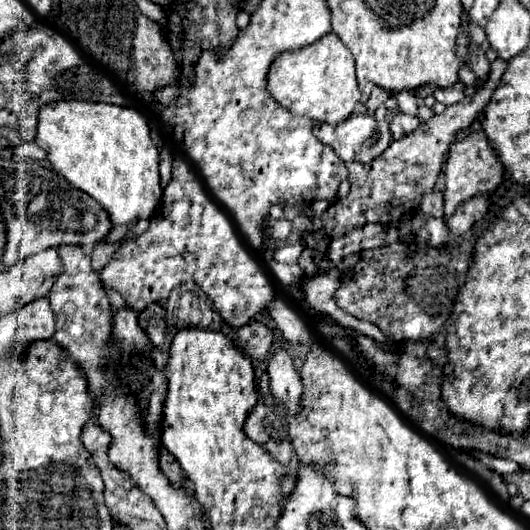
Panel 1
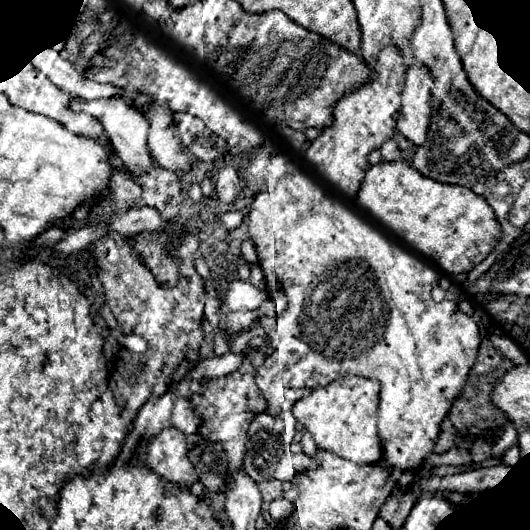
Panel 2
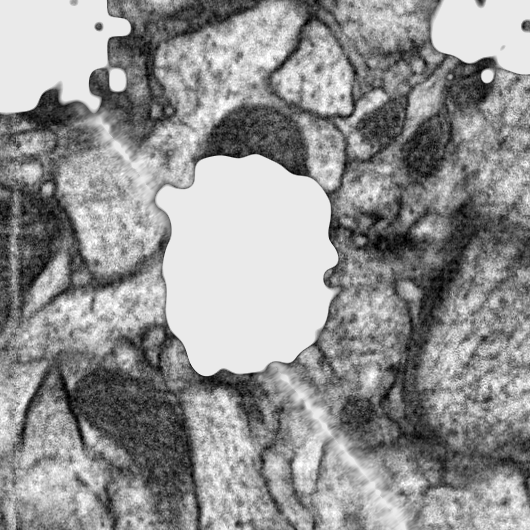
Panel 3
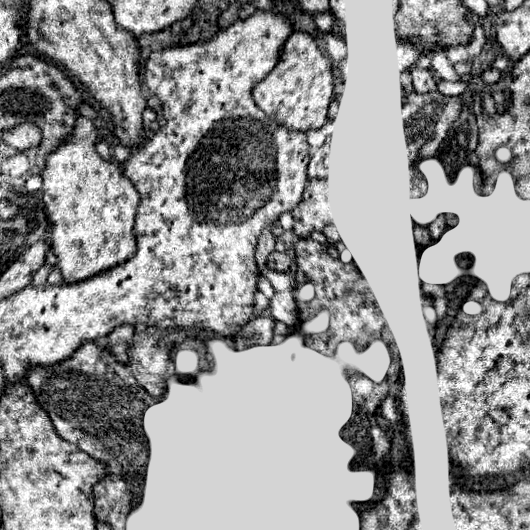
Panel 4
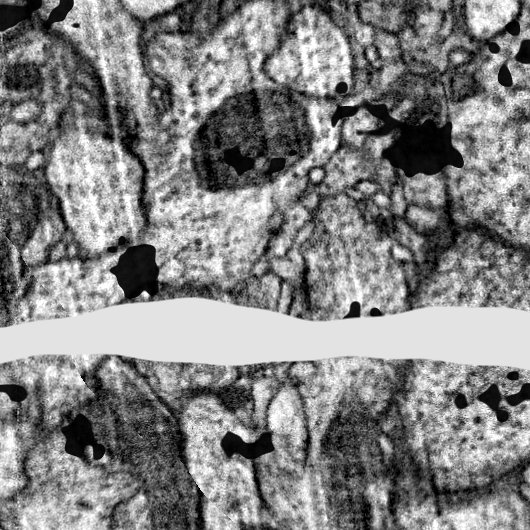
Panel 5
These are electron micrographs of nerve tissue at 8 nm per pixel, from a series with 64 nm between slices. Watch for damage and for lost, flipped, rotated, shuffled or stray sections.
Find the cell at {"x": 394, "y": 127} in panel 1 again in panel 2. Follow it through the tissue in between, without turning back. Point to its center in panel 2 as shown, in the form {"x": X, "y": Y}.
{"x": 270, "y": 490}

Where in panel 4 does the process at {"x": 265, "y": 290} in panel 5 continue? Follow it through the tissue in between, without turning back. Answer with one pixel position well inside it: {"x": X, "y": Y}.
{"x": 256, "y": 335}

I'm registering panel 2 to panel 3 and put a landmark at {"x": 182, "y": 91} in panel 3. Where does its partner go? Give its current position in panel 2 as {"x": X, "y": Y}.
{"x": 438, "y": 318}

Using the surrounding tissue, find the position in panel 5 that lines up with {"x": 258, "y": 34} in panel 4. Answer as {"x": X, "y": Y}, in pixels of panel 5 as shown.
{"x": 266, "y": 12}

